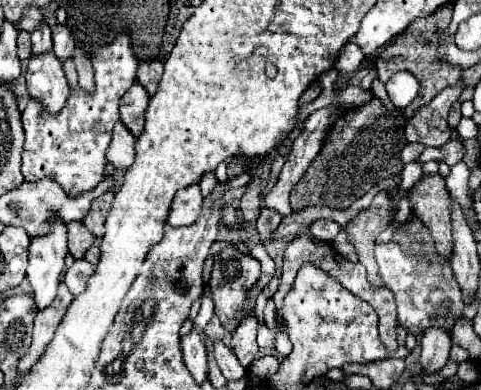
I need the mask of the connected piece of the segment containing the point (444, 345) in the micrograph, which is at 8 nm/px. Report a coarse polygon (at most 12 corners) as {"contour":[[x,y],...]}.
{"contour":[[429,328],[421,334],[421,364],[437,372],[449,360],[447,330]]}

